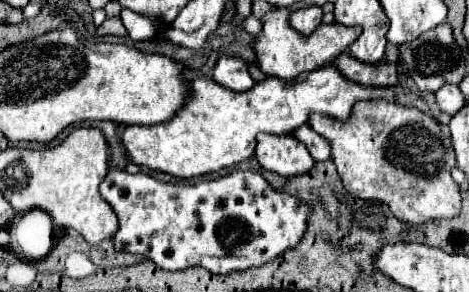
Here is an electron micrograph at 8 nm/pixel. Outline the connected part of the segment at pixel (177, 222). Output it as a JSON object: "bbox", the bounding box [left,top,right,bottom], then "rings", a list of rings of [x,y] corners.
{"bbox":[99,169,309,273],"rings":[[[111,169],[99,185],[99,193],[111,205],[119,219],[119,229],[113,235],[115,249],[143,255],[155,261],[165,271],[205,267],[215,273],[231,273],[237,269],[259,267],[261,263],[279,257],[283,251],[293,249],[301,241],[307,229],[309,215],[309,207],[305,203],[293,199],[291,195],[275,191],[259,173],[241,169],[193,185],[165,183],[143,171],[127,173]]]}

